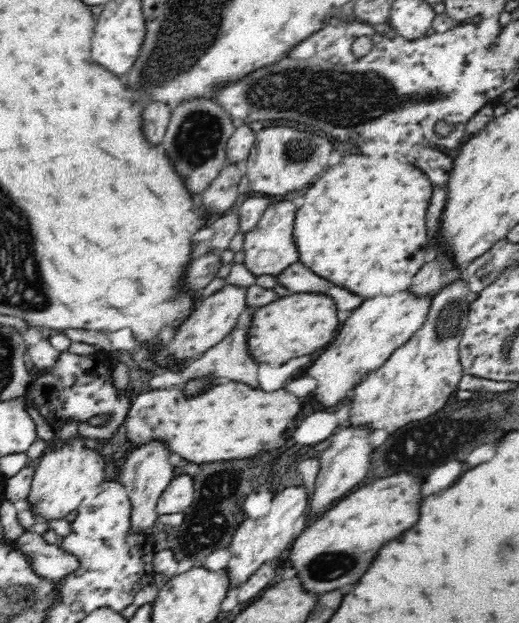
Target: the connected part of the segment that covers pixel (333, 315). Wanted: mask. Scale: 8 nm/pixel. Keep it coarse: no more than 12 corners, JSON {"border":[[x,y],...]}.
{"border":[[297,293],[254,309],[253,359],[283,365],[325,349],[335,301]]}

